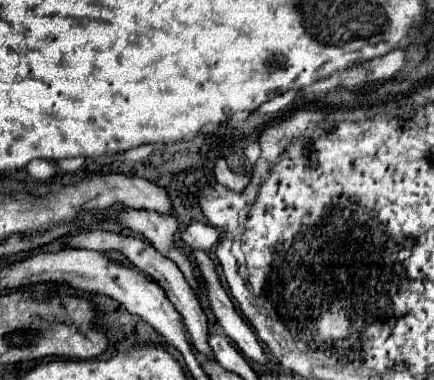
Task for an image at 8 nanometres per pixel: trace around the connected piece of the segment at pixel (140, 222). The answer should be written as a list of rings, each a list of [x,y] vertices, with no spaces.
[[[120,211],[114,221],[132,229],[134,233],[140,233],[162,255],[170,257],[180,267],[180,271],[184,273],[186,281],[192,285],[196,295],[200,293],[200,281],[196,279],[196,267],[190,261],[188,253],[176,243],[178,221],[174,217],[152,213],[152,211]]]

